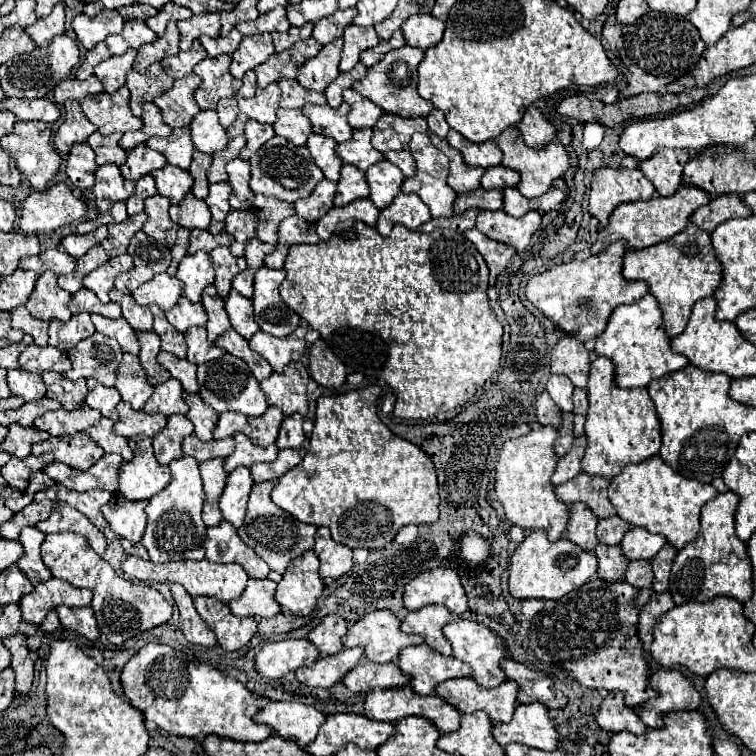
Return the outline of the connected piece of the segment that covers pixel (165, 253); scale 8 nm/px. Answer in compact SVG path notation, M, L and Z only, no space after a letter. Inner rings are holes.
M138 232L132 236L128 254L134 258L134 268L120 274L114 282L114 288L124 294L132 294L154 274L166 272L166 268L170 266L170 248L154 242L144 232Z

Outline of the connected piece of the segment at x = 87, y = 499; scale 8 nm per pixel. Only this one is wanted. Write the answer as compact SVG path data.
M54 484L46 490L40 490L34 494L34 500L60 500L70 504L72 508L80 510L82 514L86 514L86 518L100 530L104 530L108 526L108 522L102 516L102 506L110 500L112 492L108 490L86 490L86 492L76 492L76 490L68 490L66 486Z

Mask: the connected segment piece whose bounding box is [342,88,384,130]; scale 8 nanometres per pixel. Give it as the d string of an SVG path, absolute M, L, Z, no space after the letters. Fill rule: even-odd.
M352 88L344 90L344 102L350 106L350 114L348 114L348 124L352 130L360 130L360 128L372 128L378 118L384 114L380 110L380 106L376 106L374 102L370 102L368 98L360 96L358 92L354 92Z

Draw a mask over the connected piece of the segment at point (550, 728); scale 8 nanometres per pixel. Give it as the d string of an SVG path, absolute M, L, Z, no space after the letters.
M540 702L516 706L508 724L492 726L492 736L496 736L500 746L516 742L544 752L556 750L558 744L558 732L548 718L548 710L540 706Z

